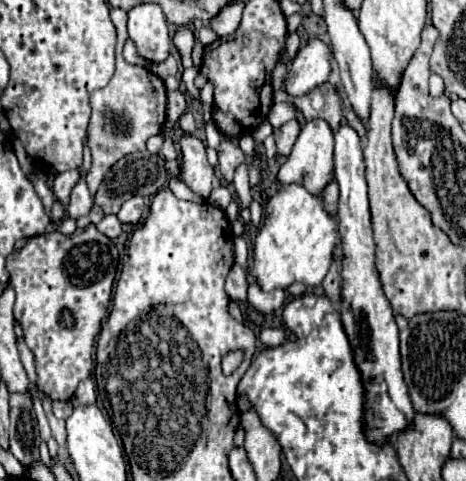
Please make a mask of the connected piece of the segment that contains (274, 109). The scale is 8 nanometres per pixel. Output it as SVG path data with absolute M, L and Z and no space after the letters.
M283 102L283 104L275 104L275 106L271 106L271 110L269 110L269 122L271 122L271 126L273 128L281 128L285 122L289 122L289 120L293 120L297 116L297 108L293 106L293 104L287 104L287 102Z

